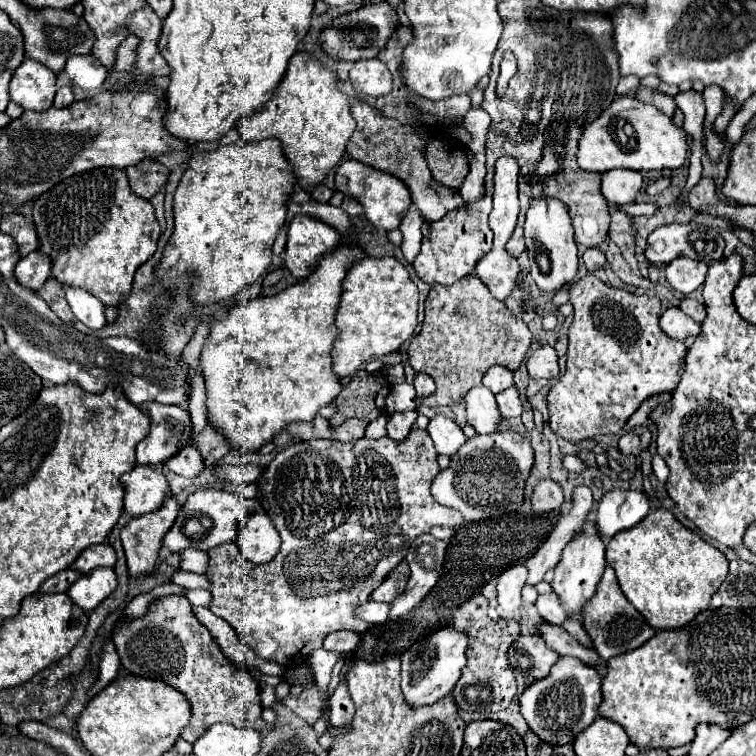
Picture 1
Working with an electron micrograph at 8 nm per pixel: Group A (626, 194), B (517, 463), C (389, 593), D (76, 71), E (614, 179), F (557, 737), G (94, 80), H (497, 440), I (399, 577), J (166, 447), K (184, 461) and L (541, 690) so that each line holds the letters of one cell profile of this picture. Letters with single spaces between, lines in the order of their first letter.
A E
B H
C I
D G
F L
J
K

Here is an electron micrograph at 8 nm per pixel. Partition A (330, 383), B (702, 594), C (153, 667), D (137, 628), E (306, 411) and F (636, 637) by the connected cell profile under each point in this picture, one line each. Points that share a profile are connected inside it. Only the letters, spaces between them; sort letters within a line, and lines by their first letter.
A E
B
C D
F

